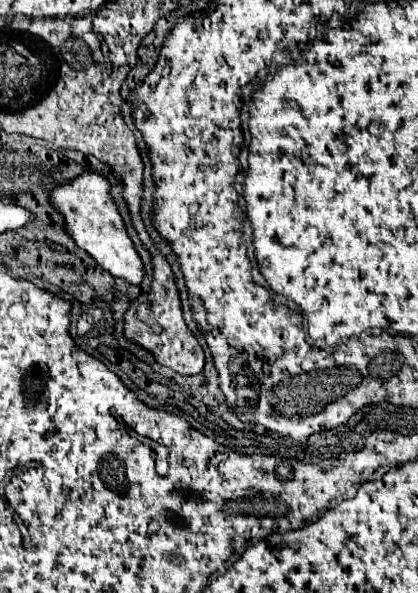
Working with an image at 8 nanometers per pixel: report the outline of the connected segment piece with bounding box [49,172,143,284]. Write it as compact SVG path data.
M81 174L75 176L71 182L61 182L49 192L51 206L63 216L65 232L75 240L75 244L85 250L103 270L109 274L123 278L131 284L139 284L143 280L143 262L139 260L139 254L133 248L133 242L129 240L125 232L125 224L121 220L121 214L117 212L111 194L109 194L109 182L103 180L101 174Z

